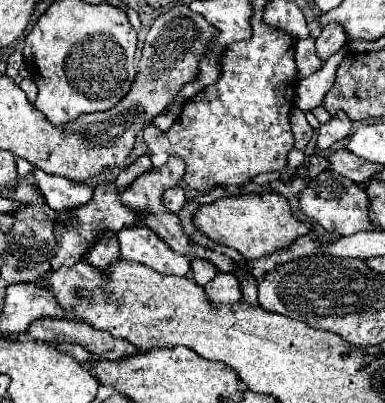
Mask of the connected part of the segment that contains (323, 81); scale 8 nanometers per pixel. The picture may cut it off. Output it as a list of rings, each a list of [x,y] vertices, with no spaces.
[[[341,48],[339,52],[335,52],[327,62],[325,66],[307,76],[307,78],[301,78],[297,82],[297,100],[295,100],[295,106],[303,112],[311,112],[313,108],[321,106],[325,94],[329,92],[333,80],[335,80],[335,72],[337,72],[337,66],[341,64],[341,60],[345,58],[345,48]]]

